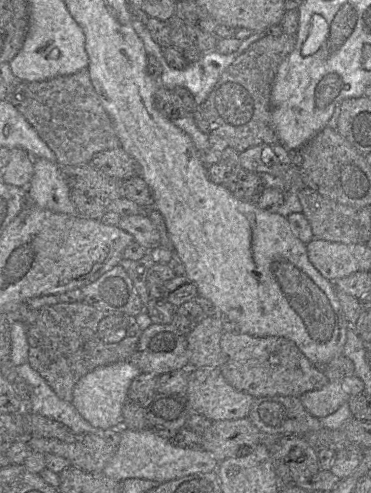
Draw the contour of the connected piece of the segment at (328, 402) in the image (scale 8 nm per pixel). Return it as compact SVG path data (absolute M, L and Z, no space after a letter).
M329 381L322 388L308 391L299 398L308 412L320 419L334 413L348 402L349 397L341 381Z

